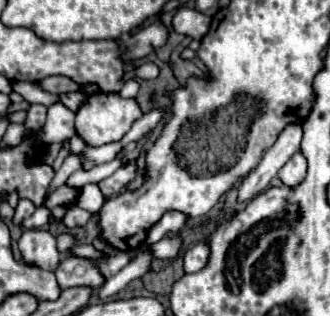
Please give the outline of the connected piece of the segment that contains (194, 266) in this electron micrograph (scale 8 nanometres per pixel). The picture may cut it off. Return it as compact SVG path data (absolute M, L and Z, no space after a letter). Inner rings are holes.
M195 244L183 256L183 268L185 268L185 272L199 272L207 264L207 258L209 258L207 244Z

